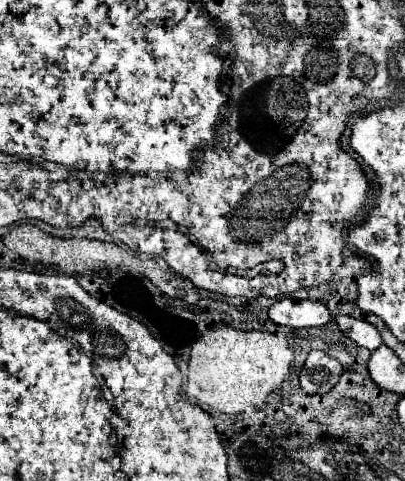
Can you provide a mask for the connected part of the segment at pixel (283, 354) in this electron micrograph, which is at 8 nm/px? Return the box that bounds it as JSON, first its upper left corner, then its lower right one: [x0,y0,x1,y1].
[185,326,291,414]

